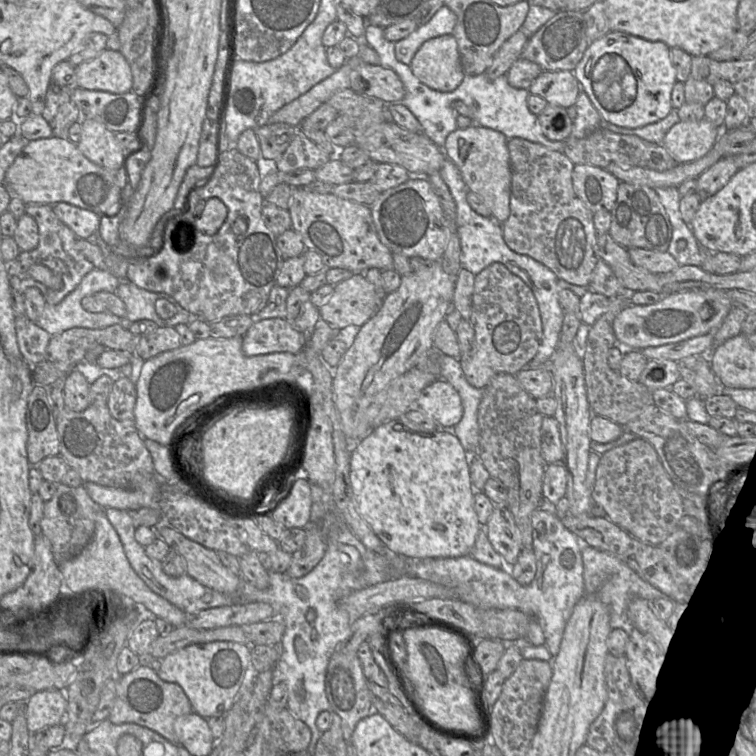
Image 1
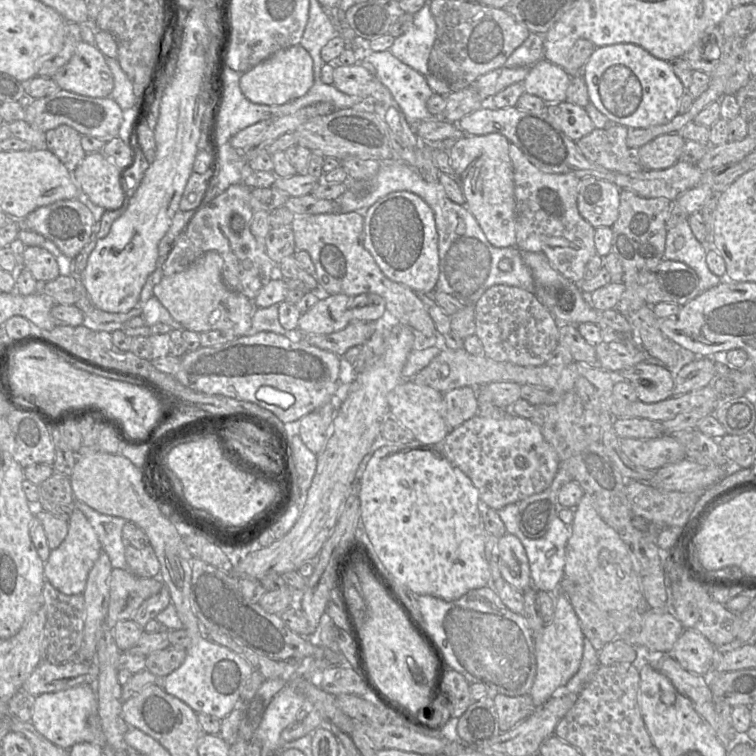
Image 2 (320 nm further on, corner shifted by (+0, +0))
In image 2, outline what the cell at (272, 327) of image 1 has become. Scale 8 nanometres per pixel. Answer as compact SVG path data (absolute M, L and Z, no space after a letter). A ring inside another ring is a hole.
M353 321L344 329L330 334L299 333L301 341L343 356L349 348L366 342L375 330L374 322Z

